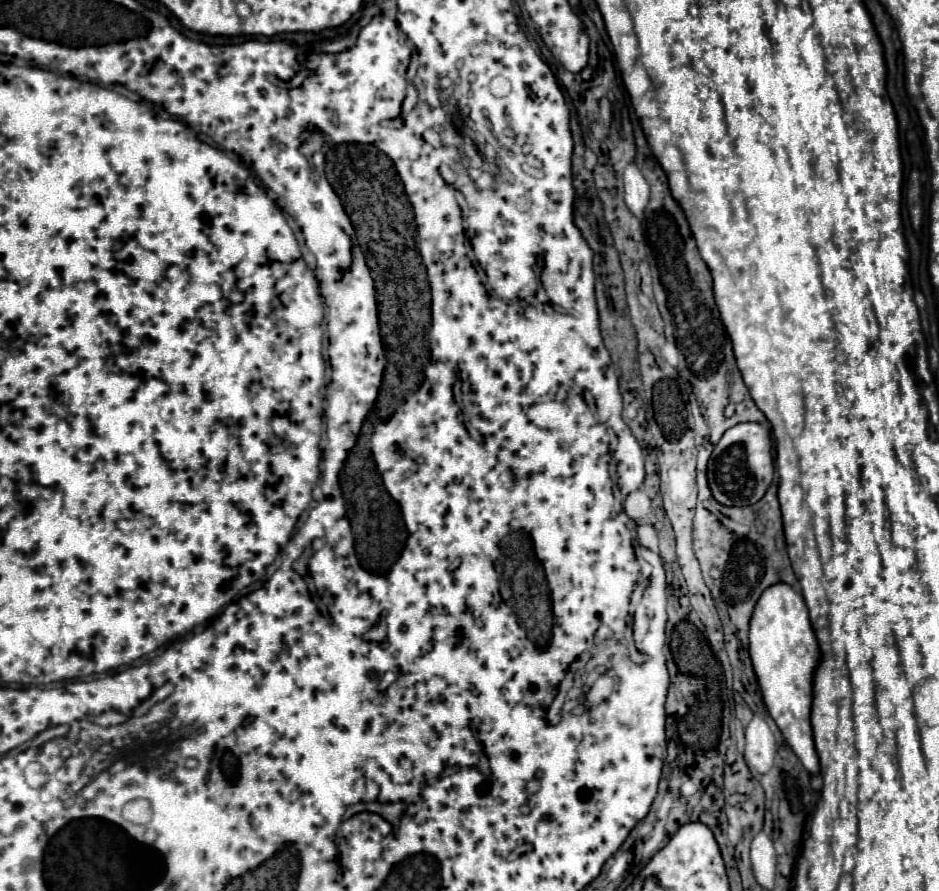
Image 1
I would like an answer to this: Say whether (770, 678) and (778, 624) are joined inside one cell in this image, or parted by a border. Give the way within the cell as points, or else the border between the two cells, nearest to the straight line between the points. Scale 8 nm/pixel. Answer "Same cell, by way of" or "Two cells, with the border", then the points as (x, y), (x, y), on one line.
Same cell, by way of (788, 667)

